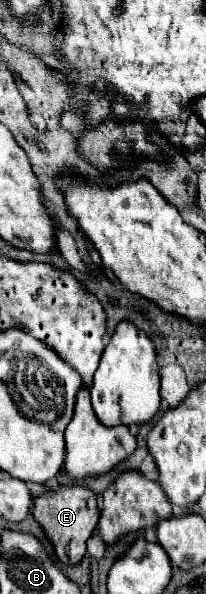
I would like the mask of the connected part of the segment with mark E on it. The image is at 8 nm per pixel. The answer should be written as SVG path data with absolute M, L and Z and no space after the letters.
M60 485L56 491L46 491L34 497L34 519L44 527L46 535L54 543L54 551L62 563L74 565L86 553L86 541L98 525L98 503L94 491L80 485Z

